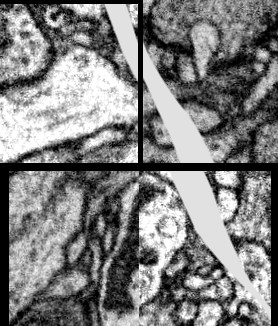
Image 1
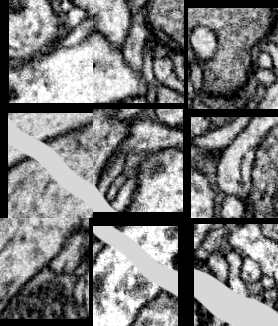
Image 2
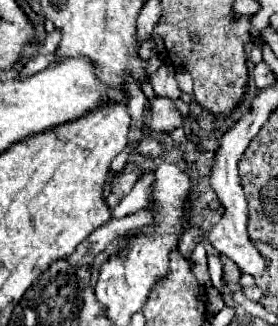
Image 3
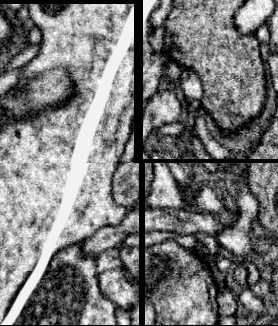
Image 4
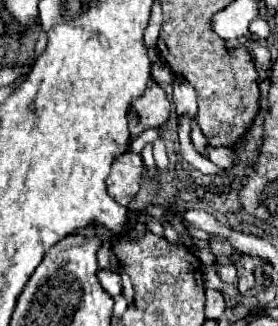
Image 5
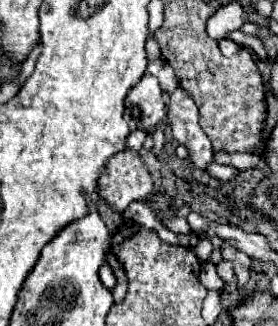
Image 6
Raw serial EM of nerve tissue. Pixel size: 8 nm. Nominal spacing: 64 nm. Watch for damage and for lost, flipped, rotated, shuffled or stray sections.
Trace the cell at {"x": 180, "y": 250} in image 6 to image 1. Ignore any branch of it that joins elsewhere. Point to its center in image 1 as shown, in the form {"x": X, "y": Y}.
{"x": 156, "y": 325}

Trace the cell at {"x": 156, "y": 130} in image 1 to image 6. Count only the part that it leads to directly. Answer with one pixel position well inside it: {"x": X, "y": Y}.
{"x": 145, "y": 108}

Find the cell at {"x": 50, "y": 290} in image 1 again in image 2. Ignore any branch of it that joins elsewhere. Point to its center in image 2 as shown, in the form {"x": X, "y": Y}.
{"x": 75, "y": 249}

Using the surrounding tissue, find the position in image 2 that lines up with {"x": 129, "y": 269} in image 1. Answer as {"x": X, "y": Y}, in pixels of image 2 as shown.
{"x": 115, "y": 271}

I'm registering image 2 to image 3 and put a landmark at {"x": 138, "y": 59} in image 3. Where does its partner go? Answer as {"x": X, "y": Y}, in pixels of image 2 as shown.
{"x": 140, "y": 47}

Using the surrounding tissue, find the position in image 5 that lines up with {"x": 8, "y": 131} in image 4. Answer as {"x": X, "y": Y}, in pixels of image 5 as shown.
{"x": 22, "y": 133}

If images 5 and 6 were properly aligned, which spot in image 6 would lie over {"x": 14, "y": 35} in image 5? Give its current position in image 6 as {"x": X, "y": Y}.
{"x": 14, "y": 35}

